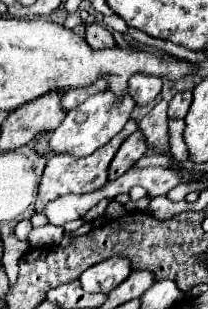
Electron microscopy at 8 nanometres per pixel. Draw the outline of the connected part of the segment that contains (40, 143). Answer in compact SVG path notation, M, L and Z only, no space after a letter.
M41 133L41 135L37 135L35 141L31 143L33 149L35 149L39 155L43 155L43 157L51 157L51 155L53 155L53 151L49 149L49 137L51 137L51 133Z

